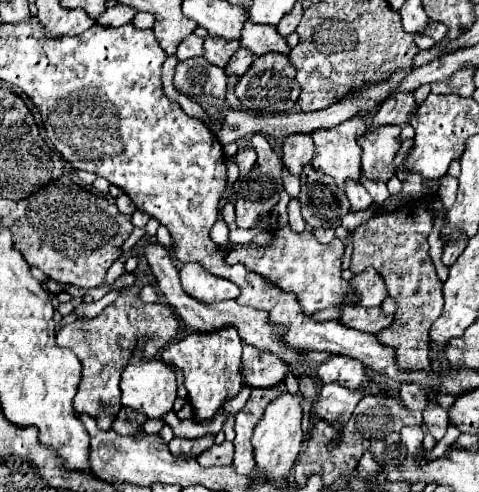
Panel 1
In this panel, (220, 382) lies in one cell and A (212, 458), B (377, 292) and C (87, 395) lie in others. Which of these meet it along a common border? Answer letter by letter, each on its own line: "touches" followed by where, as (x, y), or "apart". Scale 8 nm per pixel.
A: apart
B: apart
C: touches (162, 349)

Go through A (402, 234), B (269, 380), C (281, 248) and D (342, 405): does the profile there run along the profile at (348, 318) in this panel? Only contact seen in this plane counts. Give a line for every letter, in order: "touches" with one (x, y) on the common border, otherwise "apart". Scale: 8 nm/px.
A: touches (386, 326)
B: apart
C: touches (349, 305)
D: apart

